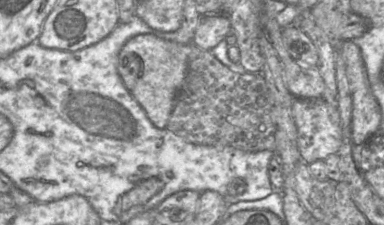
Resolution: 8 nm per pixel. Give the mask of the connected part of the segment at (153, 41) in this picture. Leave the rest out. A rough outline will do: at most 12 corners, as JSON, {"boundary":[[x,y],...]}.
{"boundary":[[140,34],[118,72],[149,120],[167,128],[189,44]]}

